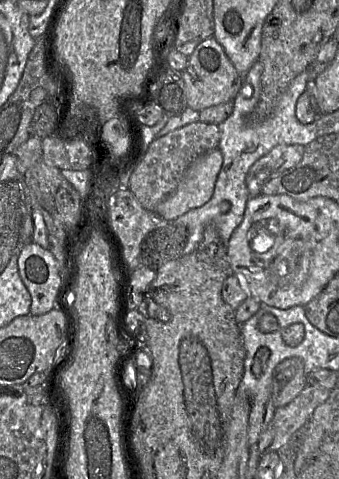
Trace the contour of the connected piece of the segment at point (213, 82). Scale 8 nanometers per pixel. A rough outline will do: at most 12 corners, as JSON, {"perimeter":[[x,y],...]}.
{"perimeter":[[214,36],[182,70],[187,106],[233,100],[243,84]]}

